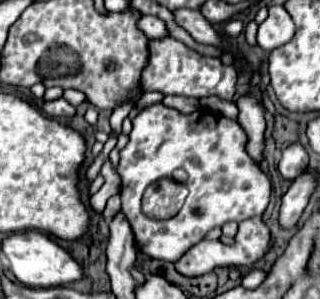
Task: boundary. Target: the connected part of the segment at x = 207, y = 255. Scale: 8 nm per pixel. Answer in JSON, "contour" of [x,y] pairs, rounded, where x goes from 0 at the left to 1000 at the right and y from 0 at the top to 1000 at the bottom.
{"contour":[[[788,726],[744,749],[738,783],[738,813],[731,819],[700,819],[694,806],[669,799],[669,806],[625,806],[625,819],[606,819],[588,846],[575,846],[575,860],[563,860],[563,873],[550,873],[550,900],[569,920],[638,920],[656,913],[675,893],[781,893],[794,886],[806,866],[819,866],[838,846],[844,826],[844,773],[825,753],[825,739],[813,726]]]}

